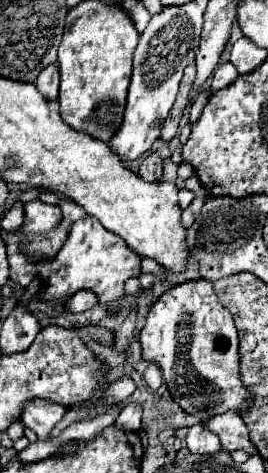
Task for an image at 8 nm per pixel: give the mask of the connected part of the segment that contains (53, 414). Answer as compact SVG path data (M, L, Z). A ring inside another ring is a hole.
M30 400L22 406L22 416L20 420L38 434L40 440L48 440L50 438L50 430L56 426L56 422L64 416L66 408L62 408L56 402L48 402L48 400Z

